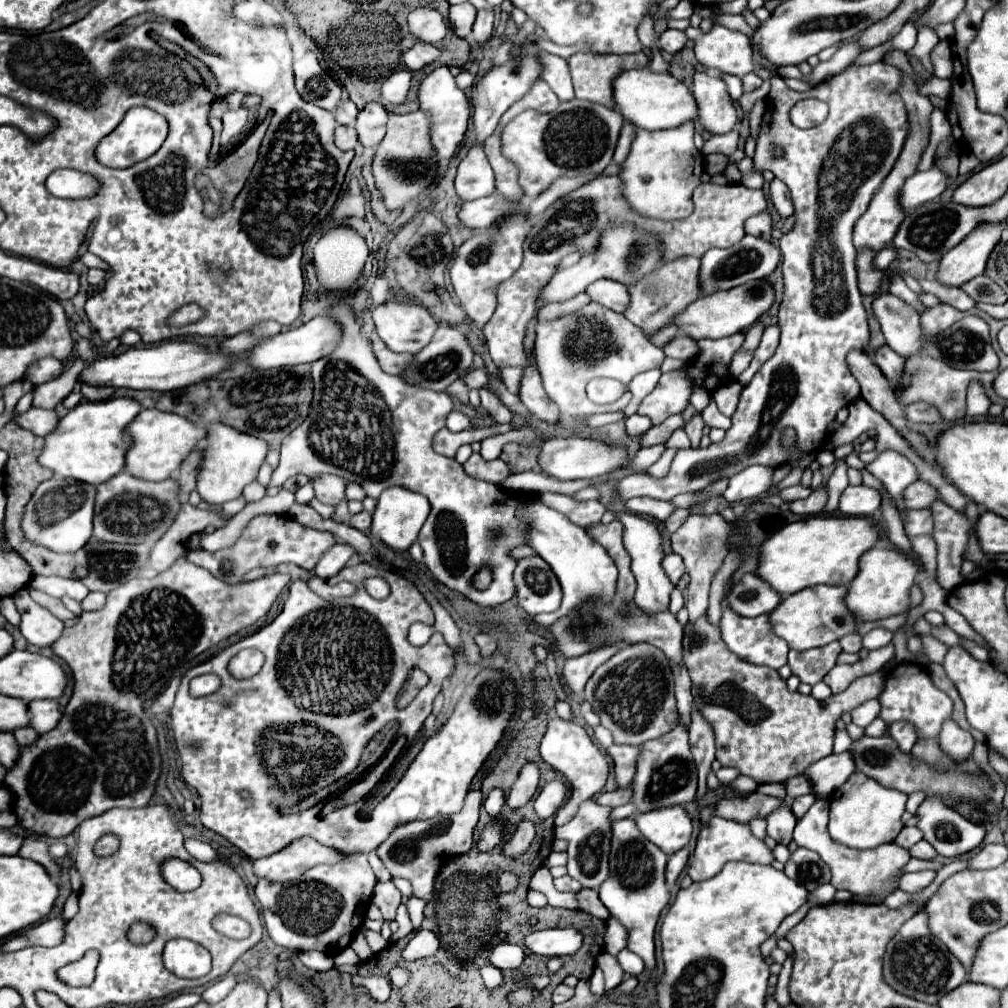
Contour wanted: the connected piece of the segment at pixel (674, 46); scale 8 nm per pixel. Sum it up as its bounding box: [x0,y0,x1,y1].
[659,29,687,53]

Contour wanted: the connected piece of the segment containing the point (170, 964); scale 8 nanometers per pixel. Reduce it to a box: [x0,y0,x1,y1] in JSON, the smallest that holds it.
[167,939,211,979]

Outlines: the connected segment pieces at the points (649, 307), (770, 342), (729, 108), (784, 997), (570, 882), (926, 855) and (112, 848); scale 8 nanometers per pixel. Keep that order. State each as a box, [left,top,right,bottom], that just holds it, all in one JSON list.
[[625,257,699,337],[739,327,779,385],[693,73,737,135],[775,959,793,1007],[555,875,581,891],[909,839,937,859],[95,835,119,855]]

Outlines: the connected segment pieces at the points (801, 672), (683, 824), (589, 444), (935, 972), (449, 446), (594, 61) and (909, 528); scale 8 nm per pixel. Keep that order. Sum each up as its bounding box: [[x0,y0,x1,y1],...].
[[789,641,841,685],[637,805,693,855],[537,435,627,479],[883,909,967,1003],[433,425,513,457],[567,53,649,107],[905,509,933,535]]

